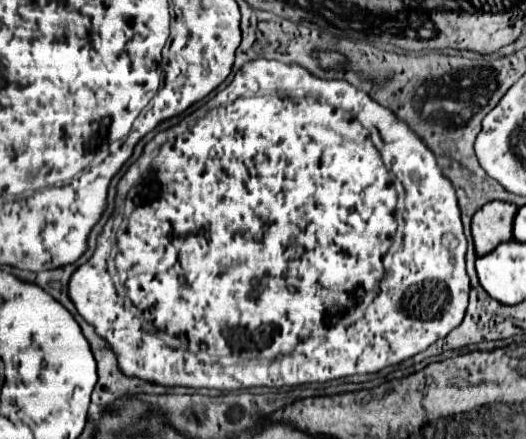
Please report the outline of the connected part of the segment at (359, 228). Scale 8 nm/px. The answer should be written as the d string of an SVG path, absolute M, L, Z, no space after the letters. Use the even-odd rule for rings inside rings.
M255 60L245 64L235 74L231 86L213 96L209 104L201 106L201 110L195 110L177 126L165 130L165 134L157 134L149 142L149 146L151 148L145 150L143 158L139 158L133 168L129 168L129 172L119 184L119 196L125 198L119 200L121 204L125 204L123 216L115 216L113 220L109 220L103 236L97 242L93 258L75 270L69 286L71 300L75 302L79 314L91 326L95 326L101 338L111 342L111 348L119 358L119 368L123 370L123 374L137 376L141 380L163 386L215 390L239 390L251 386L293 388L353 374L375 374L385 366L397 364L405 358L415 356L417 352L423 352L433 342L445 338L453 328L461 324L467 310L469 276L465 272L467 240L463 234L455 190L451 182L443 178L433 152L423 146L423 140L417 138L405 122L397 120L391 110L379 106L363 90L357 90L349 82L319 80L297 64L289 66L271 60ZM381 155L383 160L392 160L391 170L395 175L395 186ZM393 212L396 216L403 216L405 220L405 228L401 221L397 230L397 233L402 233L403 229L403 246L393 254L391 266L385 272L383 256L387 254L397 228ZM377 284L379 292L369 302L365 296L367 292L375 290Z

